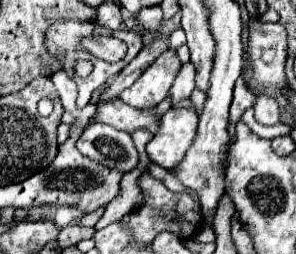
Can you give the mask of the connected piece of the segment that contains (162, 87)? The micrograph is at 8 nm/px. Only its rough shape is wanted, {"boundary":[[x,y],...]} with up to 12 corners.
{"boundary":[[167,49],[119,99],[139,109],[167,97],[181,65]]}

